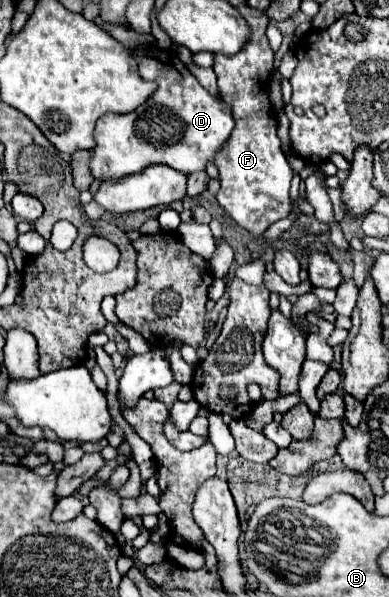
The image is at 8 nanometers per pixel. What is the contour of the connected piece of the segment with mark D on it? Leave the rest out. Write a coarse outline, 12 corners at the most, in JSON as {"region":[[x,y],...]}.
{"region":[[136,48],[158,90],[94,130],[94,178],[188,176],[234,128],[174,52]]}

